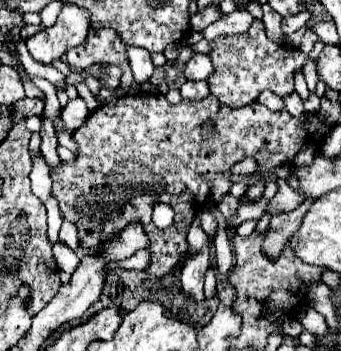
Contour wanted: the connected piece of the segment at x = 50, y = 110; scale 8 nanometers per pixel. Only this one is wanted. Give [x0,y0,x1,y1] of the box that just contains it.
[29,76,61,120]

